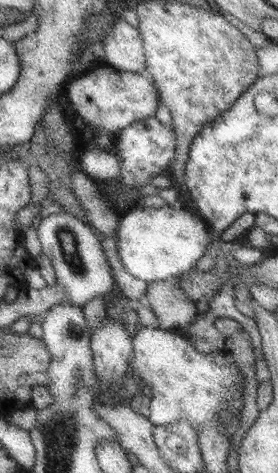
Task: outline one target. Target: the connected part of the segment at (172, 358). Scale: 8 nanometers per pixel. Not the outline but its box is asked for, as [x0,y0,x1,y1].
[130,326,241,432]

